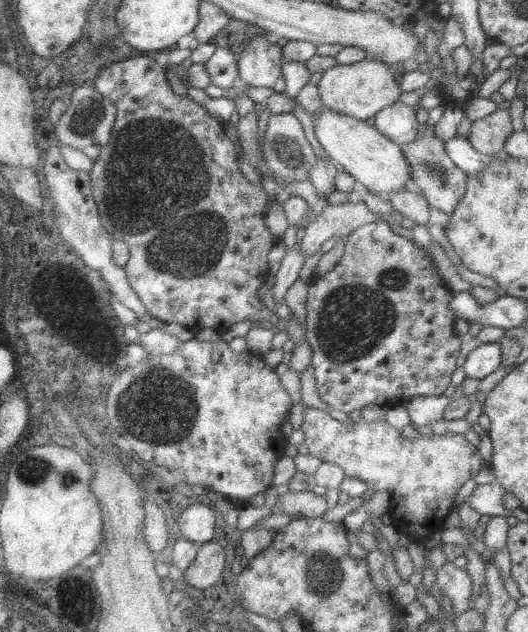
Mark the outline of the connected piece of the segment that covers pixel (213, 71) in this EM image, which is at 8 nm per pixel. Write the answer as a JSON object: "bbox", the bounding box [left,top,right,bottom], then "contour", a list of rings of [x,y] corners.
{"bbox":[205,47,238,91],"contour":[[[217,47],[214,54],[205,62],[206,72],[210,76],[212,86],[226,91],[238,81],[238,53],[229,49]]]}

